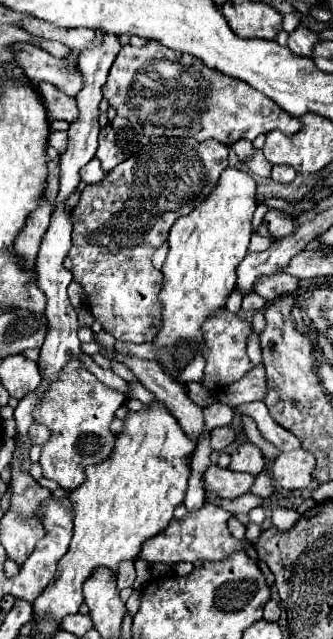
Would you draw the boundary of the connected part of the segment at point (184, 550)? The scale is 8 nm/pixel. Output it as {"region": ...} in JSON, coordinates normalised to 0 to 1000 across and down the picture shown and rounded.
{"region":[[[616,784],[616,790],[592,800],[562,800],[562,806],[550,812],[520,812],[520,818],[508,818],[508,825],[495,825],[495,831],[483,831],[483,837],[465,837],[459,844],[441,844],[423,853],[423,875],[441,878],[447,884],[465,881],[495,881],[495,884],[520,884],[538,878],[664,878],[682,869],[694,869],[700,862],[724,859],[724,850],[712,844],[700,844],[700,837],[682,828],[682,815],[700,806]]]}

